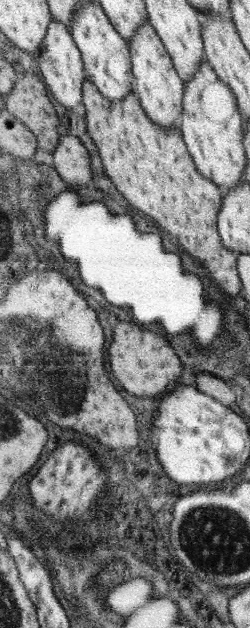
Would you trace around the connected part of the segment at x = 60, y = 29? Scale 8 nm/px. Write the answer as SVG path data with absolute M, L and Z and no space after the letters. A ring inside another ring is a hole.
M54 20L50 24L48 34L46 34L45 46L42 46L42 51L37 57L42 79L55 100L70 110L83 104L83 90L87 78L85 62L82 52L71 33L71 29L64 22Z

